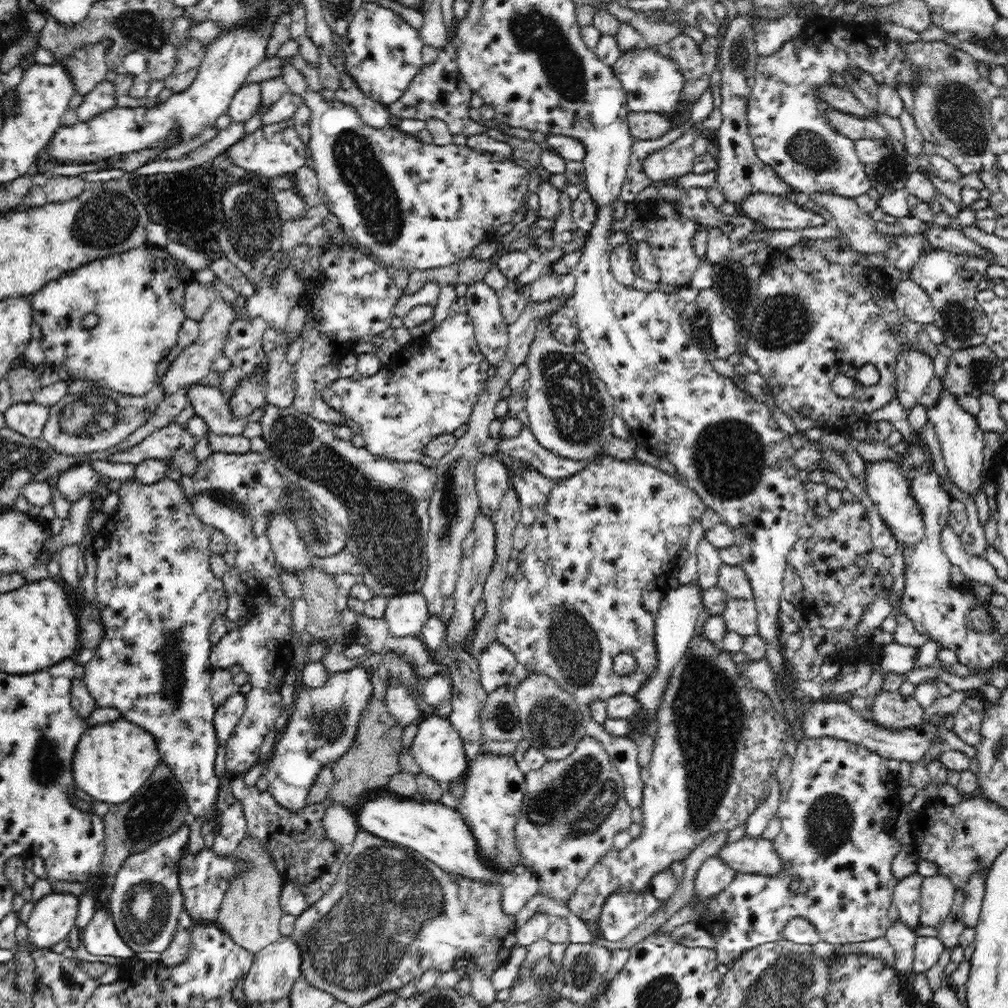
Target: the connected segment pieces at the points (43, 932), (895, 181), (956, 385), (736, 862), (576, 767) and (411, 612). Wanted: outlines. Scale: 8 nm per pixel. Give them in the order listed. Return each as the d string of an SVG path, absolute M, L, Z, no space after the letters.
M51 893L33 904L33 910L27 922L27 940L33 948L51 950L55 944L68 939L68 932L75 924L78 901L75 896Z
M854 140L855 151L864 165L871 188L880 194L892 195L905 188L907 178L919 169L914 157L905 151L905 145L886 140Z
M983 343L979 346L953 352L944 378L945 386L952 396L959 397L969 394L979 400L982 394L993 395L994 386L1003 377L1004 373L1002 361L988 345Z
M763 837L741 838L723 846L719 855L736 872L747 875L778 877L786 868L784 859L774 849L774 843Z
M590 734L584 736L582 740L576 742L576 748L564 758L560 760L547 760L546 764L540 770L531 770L528 774L525 775L525 791L523 794L523 804L521 810L519 811L517 828L515 829L516 833L516 844L522 857L522 861L534 870L534 874L539 880L539 889L538 893L541 895L546 895L547 897L552 898L558 902L566 903L574 890L580 885L580 882L589 873L589 870L608 852L614 849L613 842L614 836L617 832L626 831L630 828L632 824L632 809L628 807L626 799L624 799L624 783L622 783L622 778L620 774L612 763L610 756L606 753L604 746L598 741L595 740Z
M404 593L387 597L383 619L388 623L392 637L421 635L420 630L429 619L425 598L418 593Z

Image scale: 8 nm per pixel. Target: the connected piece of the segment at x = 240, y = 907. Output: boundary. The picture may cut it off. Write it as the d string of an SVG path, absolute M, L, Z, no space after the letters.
M245 836L234 849L234 855L246 863L246 870L223 898L216 923L224 934L255 957L262 948L283 939L278 924L283 914L279 907L279 897L285 879L274 868L269 854L253 838Z

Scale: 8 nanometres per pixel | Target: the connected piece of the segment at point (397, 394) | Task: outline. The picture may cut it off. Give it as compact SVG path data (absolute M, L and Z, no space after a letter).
M464 311L456 314L451 313L451 315L446 317L446 320L444 320L438 328L435 328L429 336L424 339L413 340L408 346L402 347L401 350L397 352L397 355L398 359L396 362L390 362L388 367L376 371L376 374L364 376L356 371L352 376L345 378L340 377L328 383L327 386L323 388L322 401L324 401L324 404L328 405L328 407L339 411L343 416L348 418L348 420L354 421L360 426L361 435L365 440L365 447L372 454L387 459L398 460L401 463L418 462L420 457L425 455L424 447L432 438L440 436L440 434L450 434L451 432L454 432L456 428L460 428L462 424L466 424L470 419L474 404L478 402L478 398L483 392L482 387L486 385L486 381L484 380L486 376L488 376L488 368L490 368L490 365L487 364L484 356L478 351L471 318Z

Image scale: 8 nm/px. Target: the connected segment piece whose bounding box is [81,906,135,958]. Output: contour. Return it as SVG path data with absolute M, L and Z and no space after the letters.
M108 906L95 910L91 921L85 926L81 940L86 952L92 956L135 956L135 952L120 938Z

